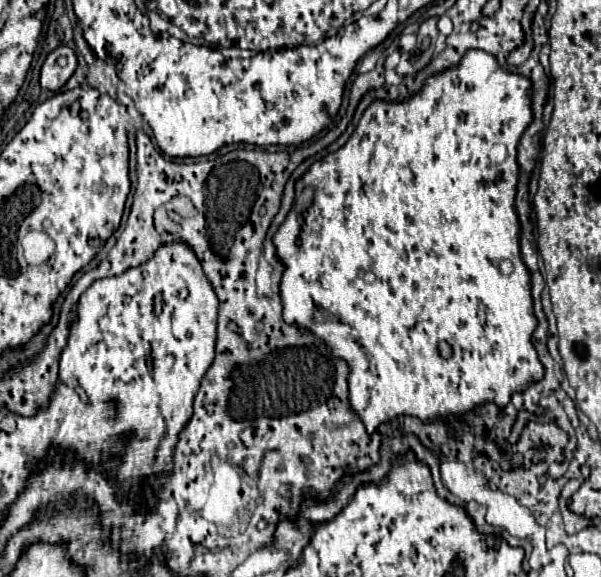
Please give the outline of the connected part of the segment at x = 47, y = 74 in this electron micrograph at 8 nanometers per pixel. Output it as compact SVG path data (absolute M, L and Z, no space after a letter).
M60 45L44 61L40 71L40 85L48 91L58 91L72 77L74 69L76 69L76 53L70 47Z

